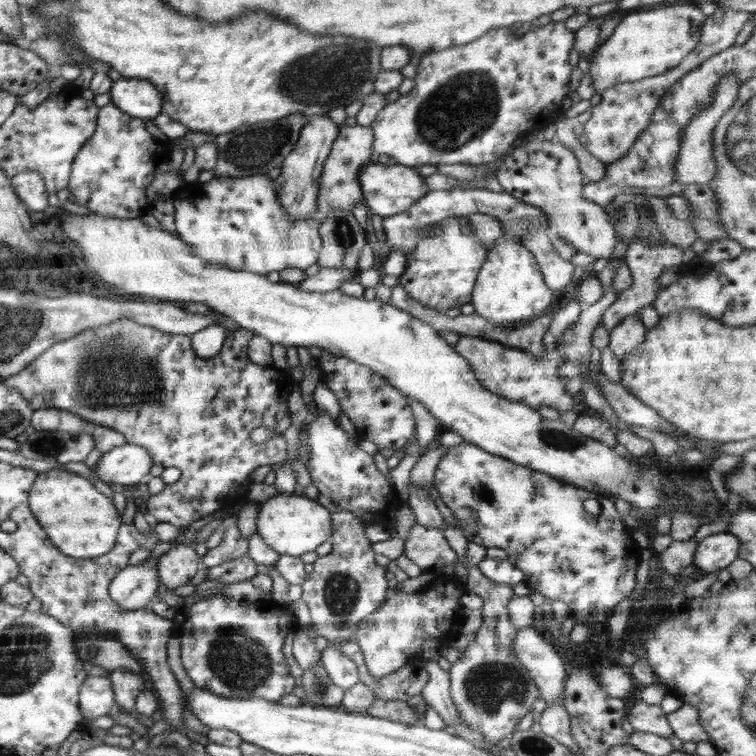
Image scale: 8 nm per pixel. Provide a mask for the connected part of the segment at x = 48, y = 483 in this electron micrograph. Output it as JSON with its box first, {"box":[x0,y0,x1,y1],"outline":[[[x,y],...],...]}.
{"box":[31,469,123,560],"outline":[[[66,469],[38,474],[36,488],[32,488],[31,511],[36,512],[52,543],[76,560],[102,556],[112,550],[123,523],[112,498],[99,492],[88,479]]]}

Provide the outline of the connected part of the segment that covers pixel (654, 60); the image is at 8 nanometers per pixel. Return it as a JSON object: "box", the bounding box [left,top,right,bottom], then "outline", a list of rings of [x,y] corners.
{"box":[589,2,708,93],"outline":[[[692,2],[671,3],[624,16],[612,35],[597,47],[589,60],[595,92],[601,93],[614,84],[631,83],[674,68],[700,42],[700,32],[706,18],[708,16]]]}

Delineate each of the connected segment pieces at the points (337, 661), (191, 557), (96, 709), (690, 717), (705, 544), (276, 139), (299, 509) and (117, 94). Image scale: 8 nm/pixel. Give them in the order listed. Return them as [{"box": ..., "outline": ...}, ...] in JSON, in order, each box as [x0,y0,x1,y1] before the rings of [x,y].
[{"box":[320,645,359,691],"outline":[[[330,645],[321,654],[320,662],[332,683],[342,691],[359,682],[356,664],[345,656],[336,646]]]},{"box":[158,545,201,589],"outline":[[[178,545],[167,550],[158,561],[159,581],[168,589],[188,584],[201,567],[194,545]]]},{"box":[79,676,116,719],"outline":[[[90,676],[84,679],[79,691],[79,709],[83,718],[96,719],[116,709],[115,693],[109,676]]]},{"box":[667,703,710,743],"outline":[[[684,703],[679,710],[667,715],[667,721],[674,736],[680,738],[682,742],[697,743],[700,740],[710,740],[710,736],[707,736],[704,728],[700,726],[697,717],[698,712],[690,704]]]},{"box":[694,530,742,572],"outline":[[[728,530],[711,534],[698,543],[694,564],[702,572],[716,572],[727,568],[737,559],[742,542]]]},{"box":[214,113,308,179],"outline":[[[296,113],[276,120],[246,123],[216,136],[217,160],[214,173],[221,179],[267,175],[273,168],[283,165],[284,160],[297,144],[304,124],[308,124],[308,118],[302,113]]]},{"box":[256,493,332,556],"outline":[[[290,493],[274,495],[259,505],[256,532],[264,539],[264,543],[272,547],[280,555],[300,556],[306,552],[314,552],[322,542],[332,534],[332,515],[323,504],[306,497],[305,494]]]},{"box":[109,77,161,120],"outline":[[[121,77],[109,93],[111,103],[130,116],[149,120],[161,113],[161,90],[148,80]]]}]

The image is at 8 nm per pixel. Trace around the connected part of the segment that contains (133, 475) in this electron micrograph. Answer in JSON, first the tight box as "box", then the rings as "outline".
{"box":[95,444,154,485],"outline":[[[122,444],[102,454],[95,471],[99,479],[121,485],[137,485],[150,477],[150,468],[154,466],[150,451],[136,444]]]}

